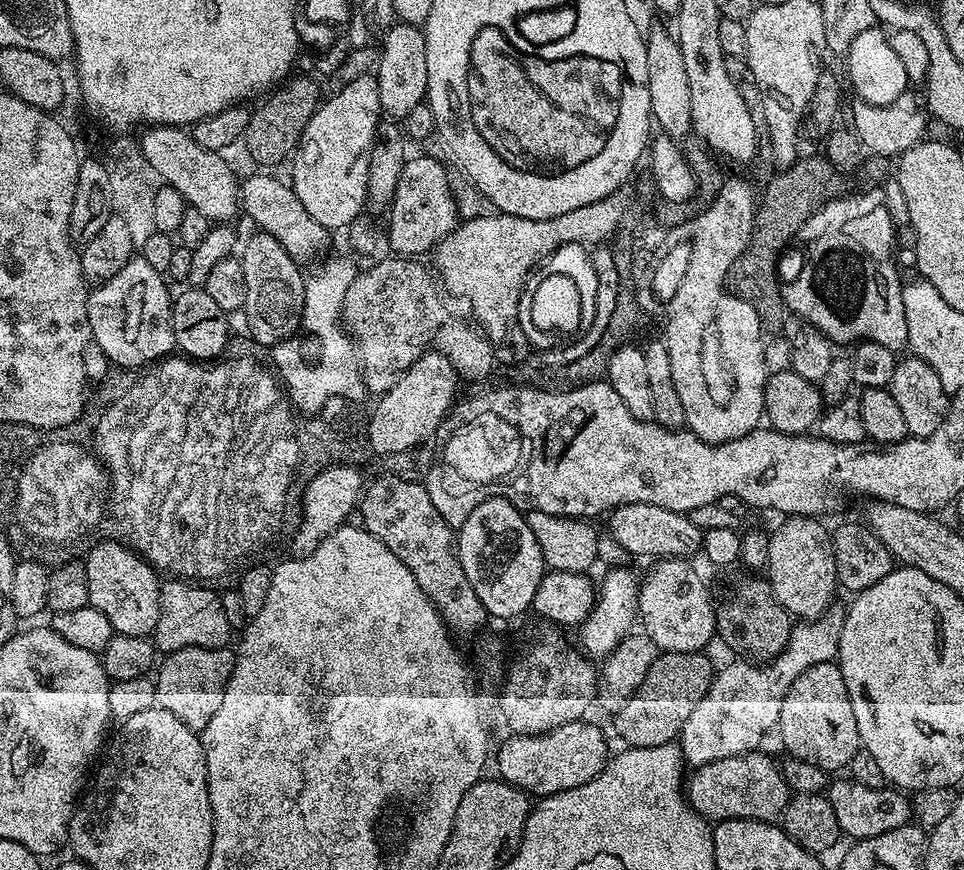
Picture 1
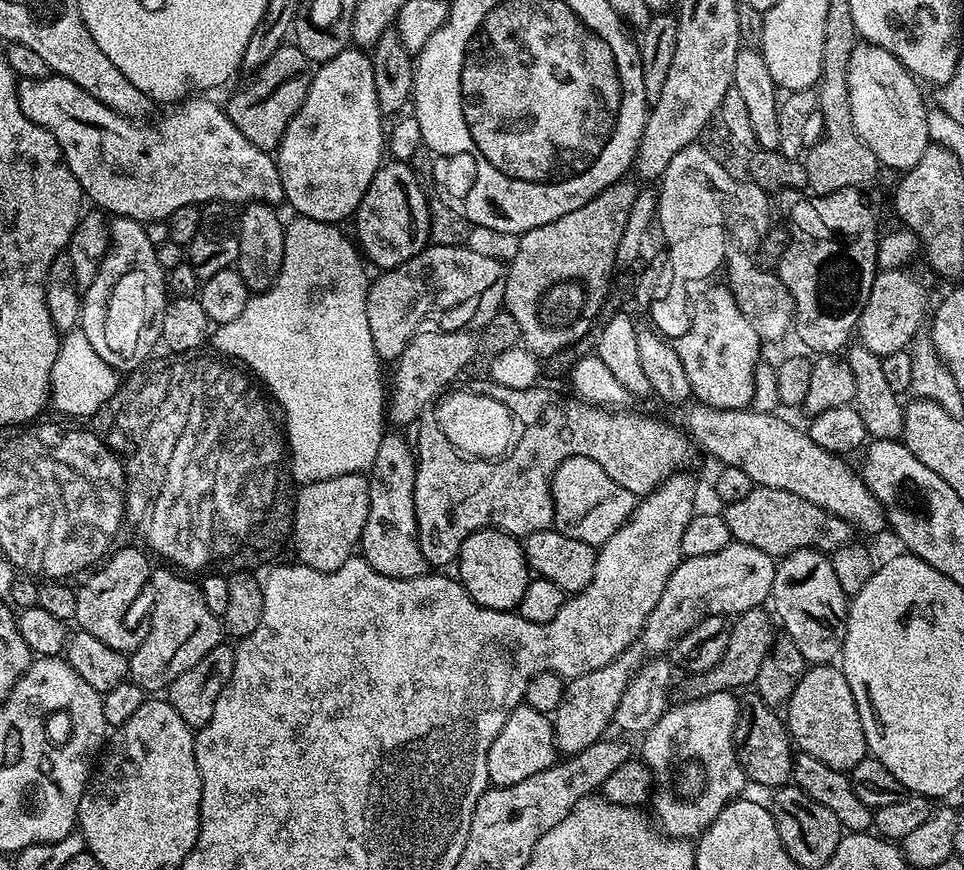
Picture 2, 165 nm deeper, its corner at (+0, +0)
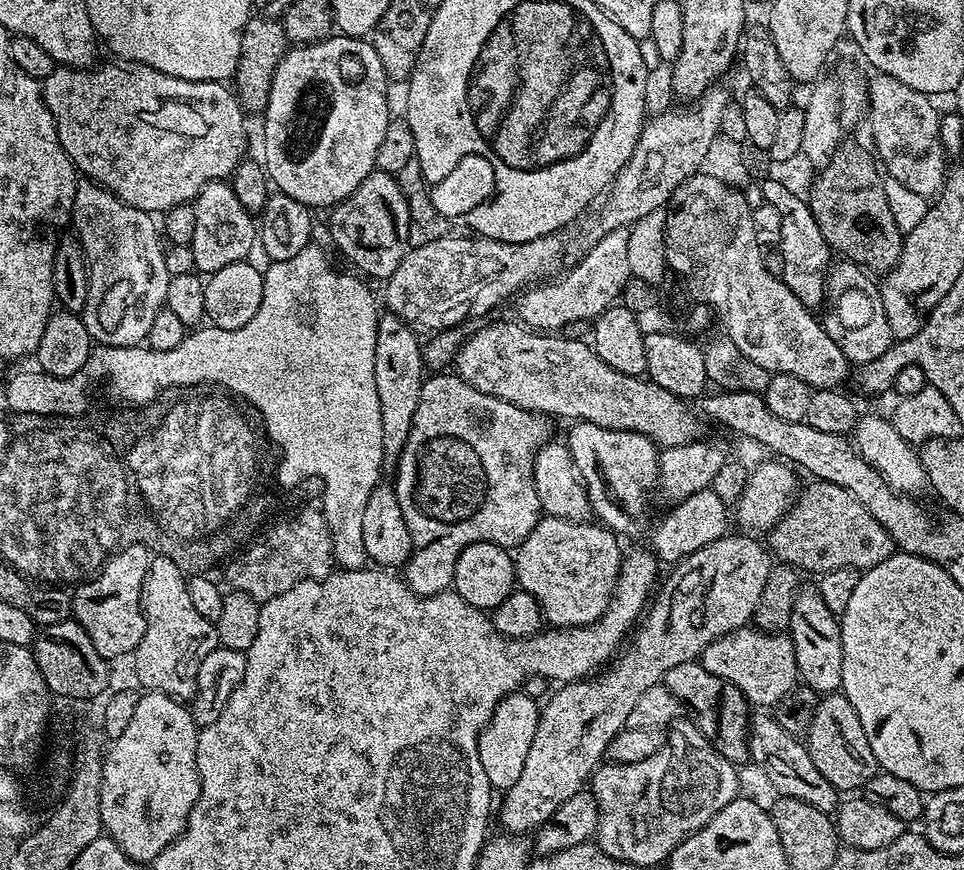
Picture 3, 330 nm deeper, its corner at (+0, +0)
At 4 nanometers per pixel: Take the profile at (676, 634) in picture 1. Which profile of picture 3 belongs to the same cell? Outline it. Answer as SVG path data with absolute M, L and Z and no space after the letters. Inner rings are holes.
M745 626L710 641L700 653L698 663L725 685L737 687L752 706L775 705L793 691L792 683L798 680L791 639L784 634L761 632L755 626Z

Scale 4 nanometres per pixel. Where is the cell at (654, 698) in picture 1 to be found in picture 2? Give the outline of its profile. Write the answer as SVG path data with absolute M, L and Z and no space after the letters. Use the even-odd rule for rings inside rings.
M764 606L751 608L735 617L728 634L728 645L722 658L710 670L697 672L687 677L688 681L684 684L684 692L687 695L685 697L689 701L701 700L703 696L709 696L715 692L732 692L737 690L736 688L744 690L755 685L763 663L773 650L772 624L774 628L773 617L770 615L769 609Z

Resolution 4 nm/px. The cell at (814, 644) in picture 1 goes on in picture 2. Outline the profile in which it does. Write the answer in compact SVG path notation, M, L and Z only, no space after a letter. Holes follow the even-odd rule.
M715 692L703 696L701 700L683 702L678 708L669 707L662 718L648 732L643 733L643 763L652 772L654 791L650 796L650 805L656 811L655 823L665 836L673 838L696 838L718 818L718 814L729 802L737 799L746 785L743 769L736 760L733 744L738 700L732 692Z

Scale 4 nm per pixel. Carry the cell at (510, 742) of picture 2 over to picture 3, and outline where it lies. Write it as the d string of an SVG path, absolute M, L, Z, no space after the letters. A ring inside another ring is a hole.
M517 690L500 702L488 724L480 731L478 758L493 789L507 790L518 782L522 766L526 766L526 754L530 754L530 742L534 742L534 730L538 730L540 710L541 705L537 701Z

